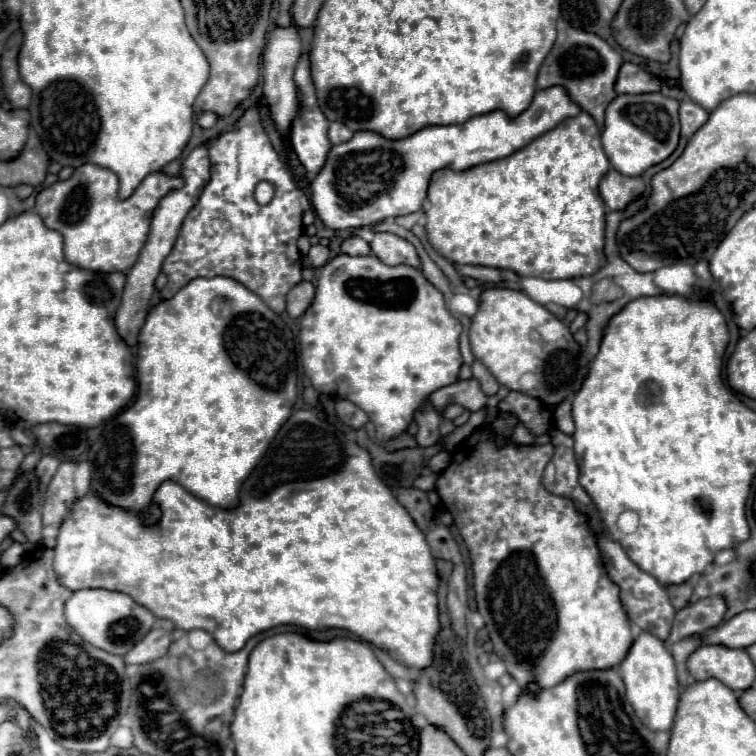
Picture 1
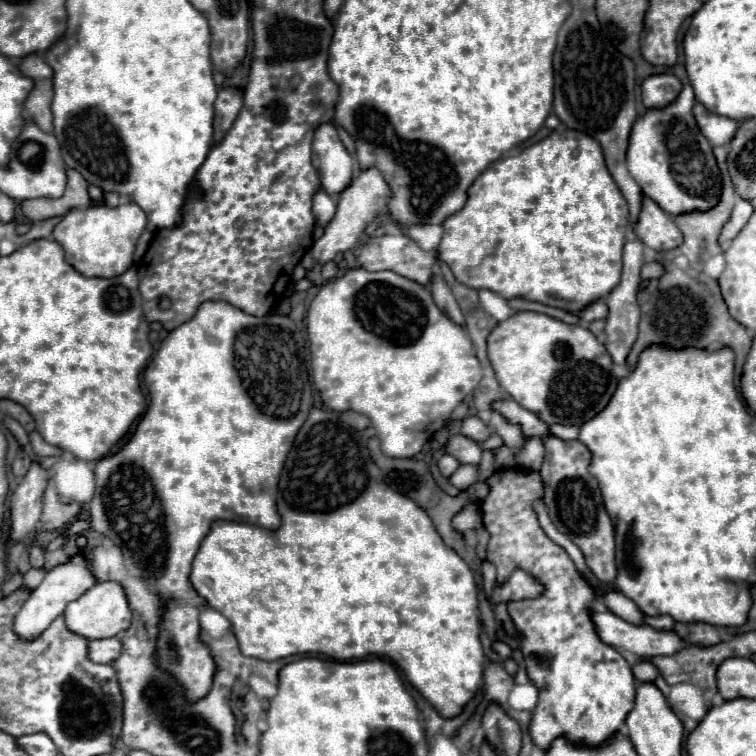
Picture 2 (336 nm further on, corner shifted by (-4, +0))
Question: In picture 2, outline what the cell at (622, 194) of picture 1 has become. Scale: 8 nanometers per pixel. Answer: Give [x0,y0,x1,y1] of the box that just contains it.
[636,198,682,252]

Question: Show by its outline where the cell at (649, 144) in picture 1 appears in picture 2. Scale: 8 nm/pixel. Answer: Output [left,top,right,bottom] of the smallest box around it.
[628,84,722,216]

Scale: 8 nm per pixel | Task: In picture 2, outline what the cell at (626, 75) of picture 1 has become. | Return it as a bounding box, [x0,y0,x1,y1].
[642,74,682,108]

